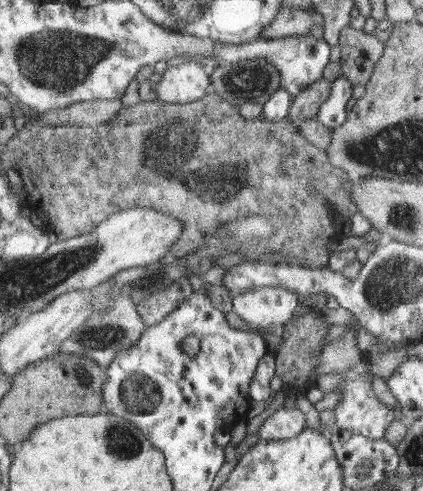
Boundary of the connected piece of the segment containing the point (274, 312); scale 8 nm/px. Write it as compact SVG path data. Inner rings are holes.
M265 286L256 290L251 290L242 294L234 295L233 303L234 310L245 321L249 321L258 329L263 329L267 333L280 335L285 325L293 319L295 311L301 305L303 295L299 294L297 290L291 290L287 286Z

